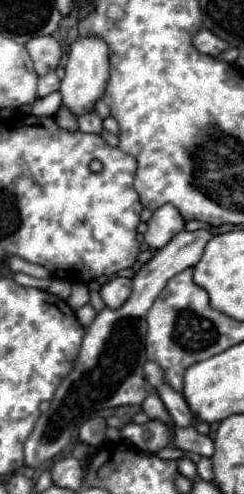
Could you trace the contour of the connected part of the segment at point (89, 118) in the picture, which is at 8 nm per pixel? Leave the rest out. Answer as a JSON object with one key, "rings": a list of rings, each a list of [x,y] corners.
{"rings":[[[88,109],[78,117],[78,129],[84,133],[100,133],[102,131],[102,119],[94,109]]]}

